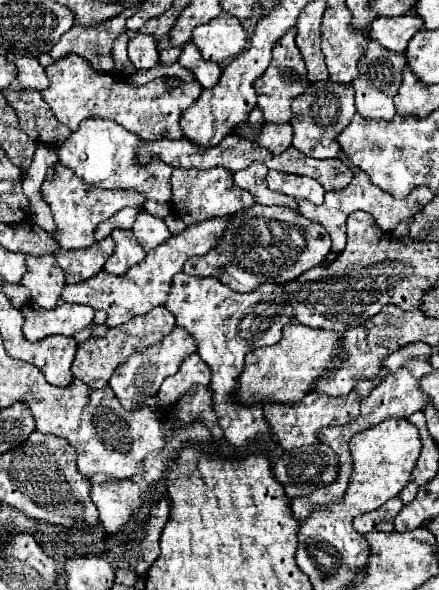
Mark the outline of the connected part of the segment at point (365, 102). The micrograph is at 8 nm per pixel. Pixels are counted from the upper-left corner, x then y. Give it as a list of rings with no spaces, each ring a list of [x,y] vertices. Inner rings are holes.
[[[370,41],[366,47],[364,57],[358,61],[358,77],[352,81],[352,87],[356,91],[356,109],[366,119],[392,119],[396,115],[394,109],[394,95],[398,93],[398,87],[402,83],[402,69],[406,67],[404,53],[394,53],[378,45],[376,41]]]

